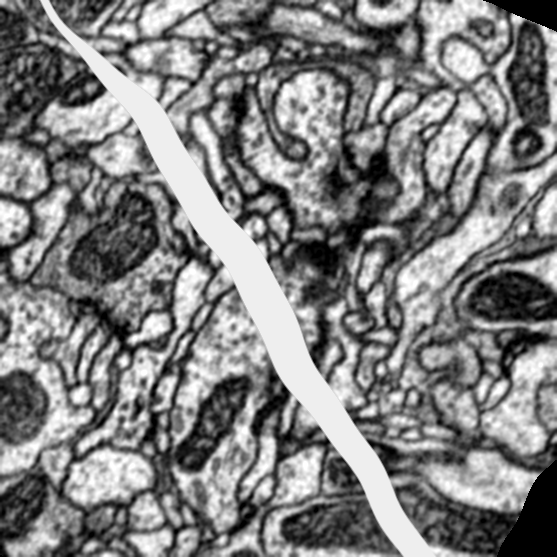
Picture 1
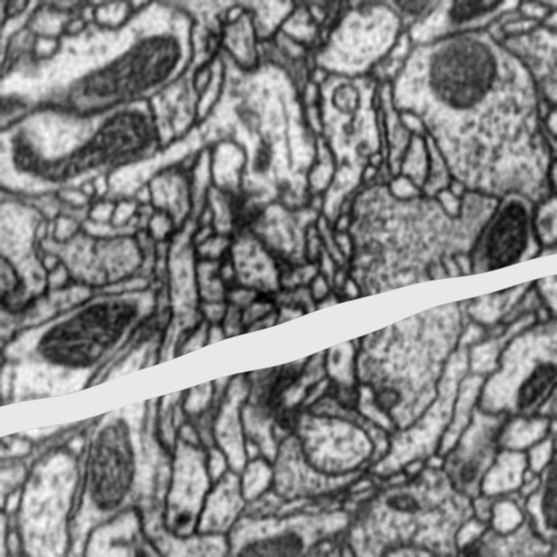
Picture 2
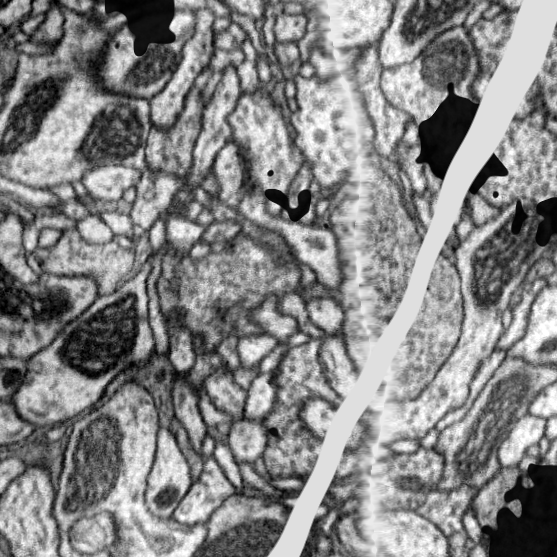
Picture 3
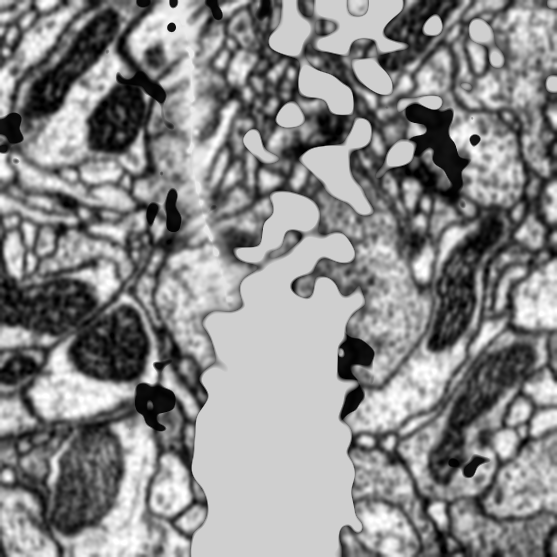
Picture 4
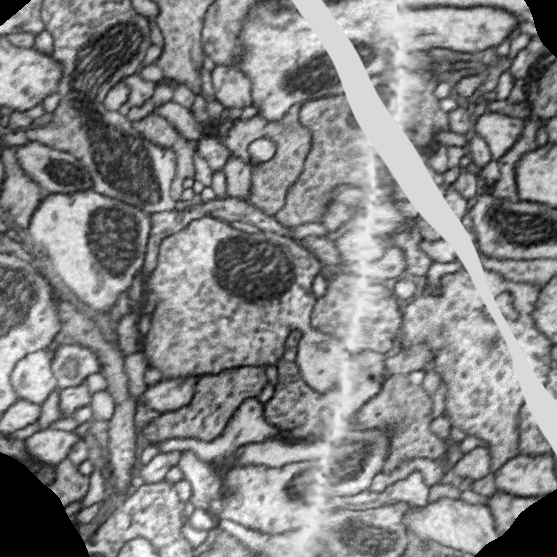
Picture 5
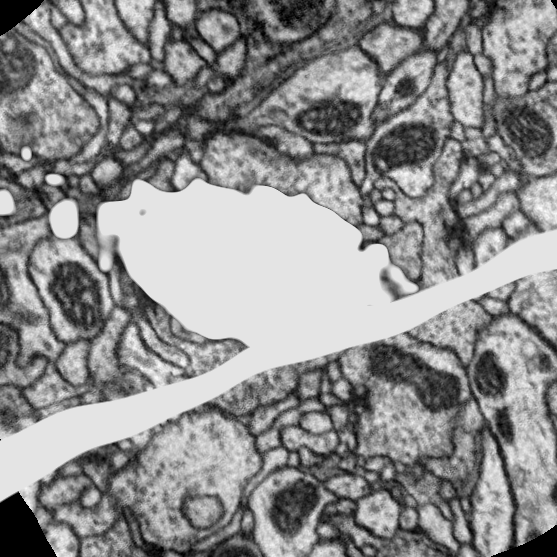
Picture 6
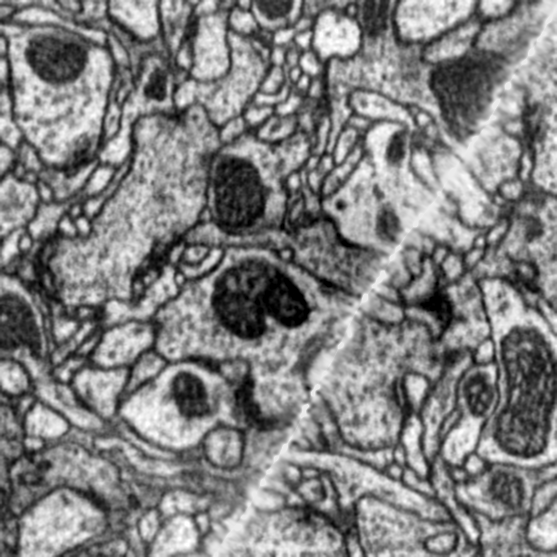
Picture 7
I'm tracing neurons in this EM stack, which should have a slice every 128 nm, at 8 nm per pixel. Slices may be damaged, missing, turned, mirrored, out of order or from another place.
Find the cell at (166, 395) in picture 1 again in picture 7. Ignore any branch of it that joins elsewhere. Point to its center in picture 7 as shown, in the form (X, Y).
(288, 313)

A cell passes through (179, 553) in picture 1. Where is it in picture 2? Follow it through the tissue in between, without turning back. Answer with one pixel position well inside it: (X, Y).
(240, 39)

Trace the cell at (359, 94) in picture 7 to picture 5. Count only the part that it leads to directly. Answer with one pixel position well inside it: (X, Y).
(476, 151)

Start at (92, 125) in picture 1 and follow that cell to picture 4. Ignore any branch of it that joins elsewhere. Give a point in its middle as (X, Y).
(546, 302)

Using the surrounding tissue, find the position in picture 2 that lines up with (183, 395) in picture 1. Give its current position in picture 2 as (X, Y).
(309, 153)

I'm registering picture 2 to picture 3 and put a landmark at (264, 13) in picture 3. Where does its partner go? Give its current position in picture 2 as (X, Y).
(280, 13)

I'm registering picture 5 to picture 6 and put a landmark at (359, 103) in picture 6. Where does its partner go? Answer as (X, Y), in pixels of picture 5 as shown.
(96, 228)

